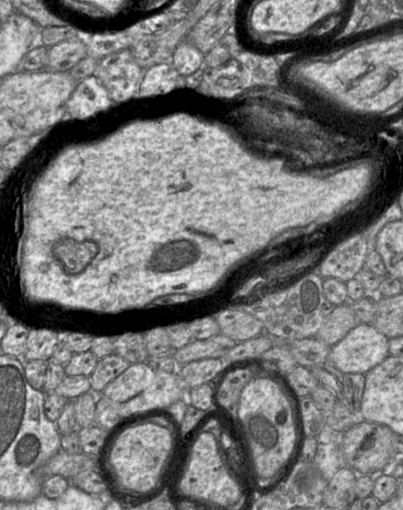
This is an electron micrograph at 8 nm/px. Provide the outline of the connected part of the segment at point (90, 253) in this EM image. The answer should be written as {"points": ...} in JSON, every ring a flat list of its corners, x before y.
{"points":[[70,238,58,240,53,245,53,255,65,274,78,274,90,263,98,252,93,240,84,240,82,244]]}

